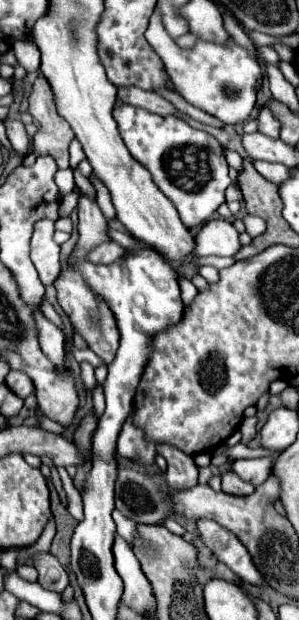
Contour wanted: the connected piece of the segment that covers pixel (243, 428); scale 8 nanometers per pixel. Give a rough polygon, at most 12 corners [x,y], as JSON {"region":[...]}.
{"region":[[245,417],[239,431],[245,445],[255,437],[257,417]]}

